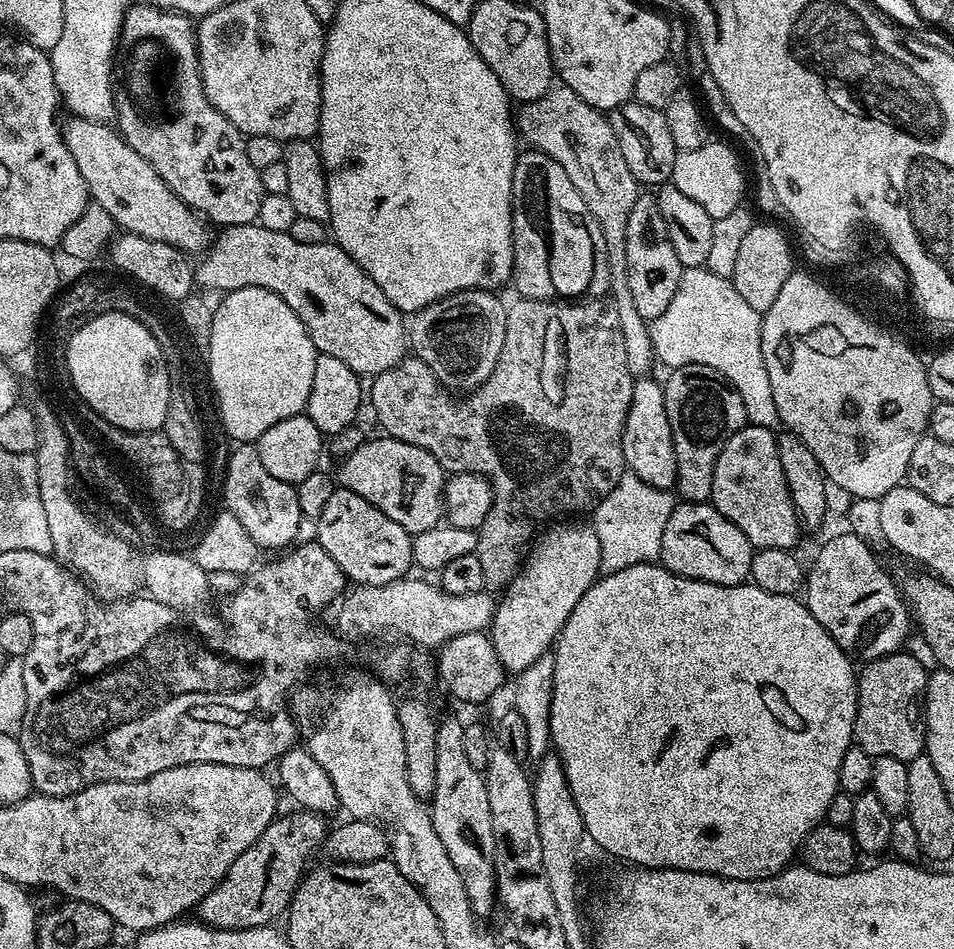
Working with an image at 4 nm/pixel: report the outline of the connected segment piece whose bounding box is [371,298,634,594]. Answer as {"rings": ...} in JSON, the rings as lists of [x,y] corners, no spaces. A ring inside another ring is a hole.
{"rings":[[[516,298],[513,304],[509,303],[506,308],[506,334],[504,335],[504,341],[502,342],[502,350],[498,354],[496,359],[496,365],[494,370],[490,374],[490,378],[486,378],[484,383],[479,385],[475,389],[476,392],[473,396],[468,396],[465,400],[455,400],[446,389],[443,388],[441,377],[436,375],[436,372],[430,366],[426,366],[426,362],[422,362],[416,357],[415,354],[409,355],[407,358],[401,360],[399,364],[393,366],[392,369],[386,370],[384,373],[377,375],[371,382],[372,384],[372,408],[376,411],[376,416],[380,419],[380,424],[385,428],[387,435],[393,440],[401,440],[406,442],[410,446],[418,446],[422,450],[426,450],[433,456],[437,462],[440,463],[440,467],[444,469],[445,473],[451,474],[454,472],[469,472],[470,474],[478,474],[479,476],[485,476],[488,480],[488,485],[492,488],[492,508],[486,514],[484,523],[480,525],[478,529],[478,536],[476,542],[476,550],[474,555],[478,558],[478,562],[482,562],[482,578],[484,579],[484,588],[487,591],[496,594],[501,590],[508,587],[508,583],[516,577],[516,573],[520,571],[522,567],[522,553],[524,548],[524,536],[528,536],[535,530],[539,524],[547,525],[549,522],[555,521],[557,518],[572,518],[575,512],[585,512],[585,514],[591,513],[602,502],[602,498],[606,498],[606,494],[610,494],[610,490],[614,490],[614,486],[618,486],[618,482],[626,474],[626,465],[624,462],[624,451],[622,450],[622,434],[624,433],[624,423],[626,422],[626,414],[630,410],[630,402],[632,401],[632,386],[634,383],[634,377],[630,374],[630,366],[626,366],[626,345],[622,342],[622,330],[618,326],[618,314],[616,313],[616,307],[612,305],[607,299],[604,298],[584,298],[579,302],[570,302],[574,304],[560,304],[564,302],[557,302],[555,299],[549,298],[547,300],[525,300],[523,298]]]}

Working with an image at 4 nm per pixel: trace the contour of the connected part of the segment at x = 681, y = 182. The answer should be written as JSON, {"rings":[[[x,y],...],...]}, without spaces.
{"rings":[[[707,142],[694,150],[677,151],[670,183],[682,190],[686,198],[698,202],[698,206],[710,214],[712,221],[726,218],[726,214],[731,214],[745,203],[744,168],[735,150],[728,144]]]}

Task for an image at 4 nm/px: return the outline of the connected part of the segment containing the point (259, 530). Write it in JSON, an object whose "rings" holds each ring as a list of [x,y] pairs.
{"rings":[[[240,442],[235,447],[236,449],[228,456],[228,473],[224,476],[223,507],[232,512],[234,518],[238,518],[238,522],[242,522],[246,534],[250,534],[257,549],[287,549],[297,539],[295,536],[299,534],[302,523],[295,487],[274,478],[274,474],[270,474],[270,470],[262,466],[262,458],[255,443]]]}

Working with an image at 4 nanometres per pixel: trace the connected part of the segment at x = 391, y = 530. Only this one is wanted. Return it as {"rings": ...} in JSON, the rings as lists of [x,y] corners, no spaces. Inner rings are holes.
{"rings":[[[337,487],[330,494],[330,502],[322,509],[320,519],[315,521],[315,543],[321,544],[338,562],[349,581],[357,580],[360,586],[373,588],[389,584],[395,580],[403,580],[409,575],[408,568],[412,563],[413,533],[407,532],[394,518],[386,518],[378,506],[366,502],[366,498],[358,498],[344,487]]]}

